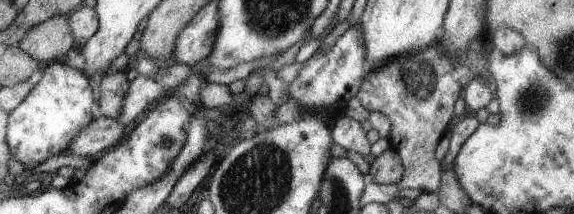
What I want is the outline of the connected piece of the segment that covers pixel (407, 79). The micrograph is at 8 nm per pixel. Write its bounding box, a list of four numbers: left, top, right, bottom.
[357,45,462,193]

